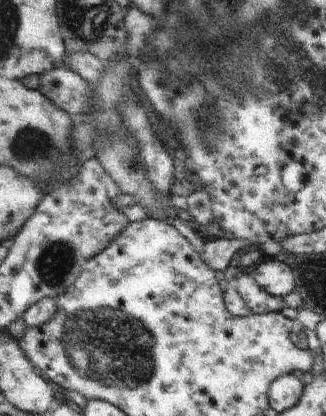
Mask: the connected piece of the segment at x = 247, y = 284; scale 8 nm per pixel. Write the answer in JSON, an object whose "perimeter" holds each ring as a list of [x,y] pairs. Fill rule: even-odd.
{"perimeter":[[[243,274],[237,280],[233,280],[233,290],[241,296],[241,300],[249,306],[249,310],[253,314],[269,314],[269,312],[281,312],[285,308],[283,298],[271,296],[265,290],[261,290],[255,280],[251,278],[251,274]]]}

